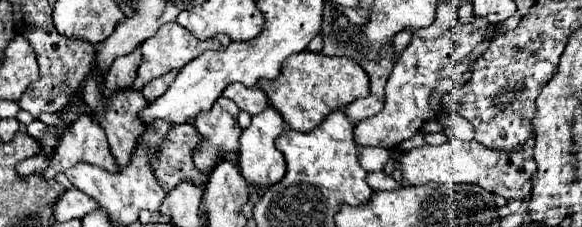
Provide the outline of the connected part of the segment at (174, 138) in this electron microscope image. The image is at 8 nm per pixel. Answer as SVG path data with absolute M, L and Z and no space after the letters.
M177 124L167 136L165 144L155 154L155 176L159 178L163 190L171 190L179 182L179 178L191 178L203 186L207 178L195 170L191 150L199 144L199 136L191 124Z

